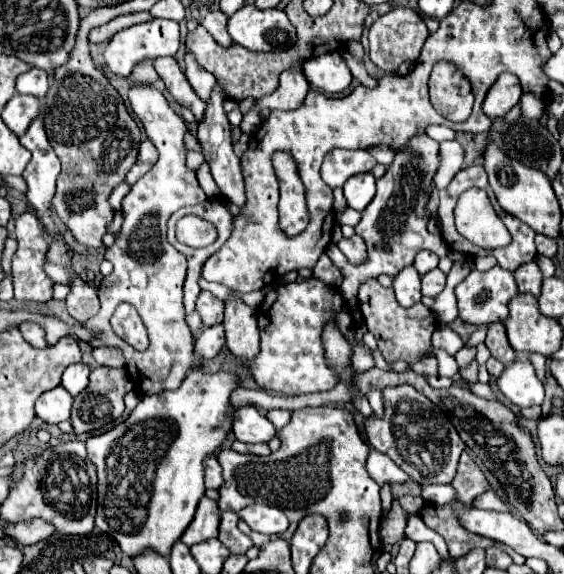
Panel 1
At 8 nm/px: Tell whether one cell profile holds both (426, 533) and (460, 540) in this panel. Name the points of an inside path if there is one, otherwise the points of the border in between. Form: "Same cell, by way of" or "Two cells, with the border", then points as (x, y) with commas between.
Two cells, with the border (420, 515), (423, 522), (429, 528), (432, 528), (445, 539), (450, 557)

